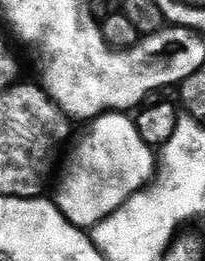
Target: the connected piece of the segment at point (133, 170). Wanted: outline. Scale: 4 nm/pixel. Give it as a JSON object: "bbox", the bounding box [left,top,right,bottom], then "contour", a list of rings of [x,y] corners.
{"bbox":[55,111,159,230],"contour":[[[108,111],[88,121],[84,128],[85,133],[78,140],[76,137],[64,153],[55,180],[55,203],[67,222],[82,230],[92,230],[103,218],[115,214],[135,193],[153,183],[159,160],[154,149],[143,142],[132,115]]]}

